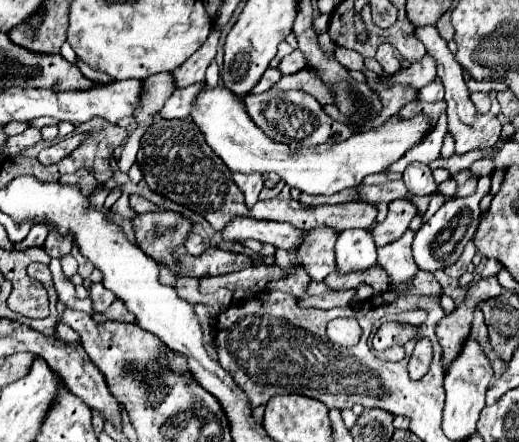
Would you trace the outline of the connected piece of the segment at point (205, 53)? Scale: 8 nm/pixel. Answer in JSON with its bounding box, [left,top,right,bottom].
[173,25,221,87]

